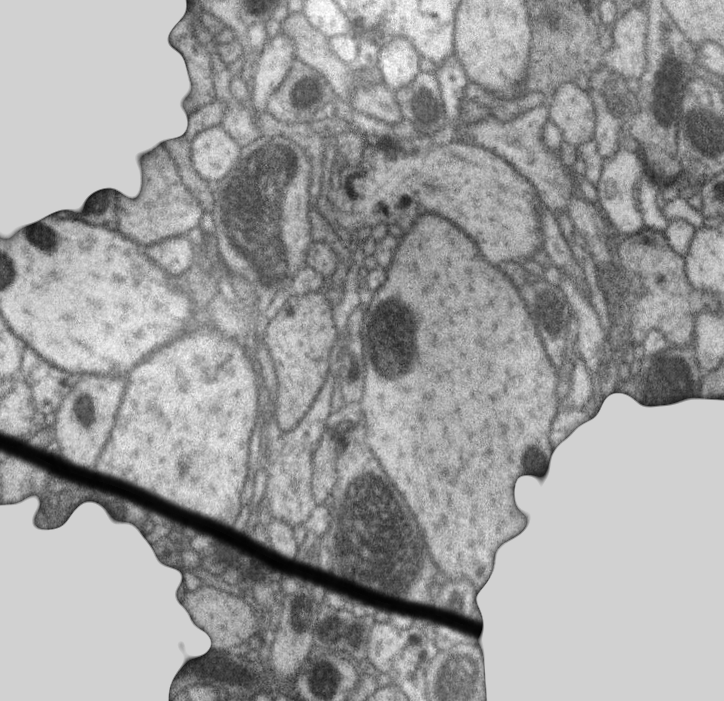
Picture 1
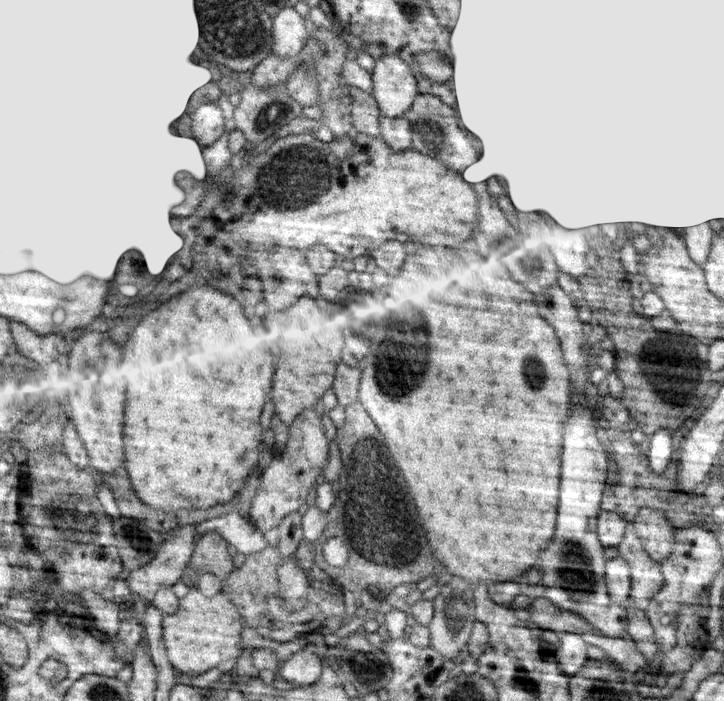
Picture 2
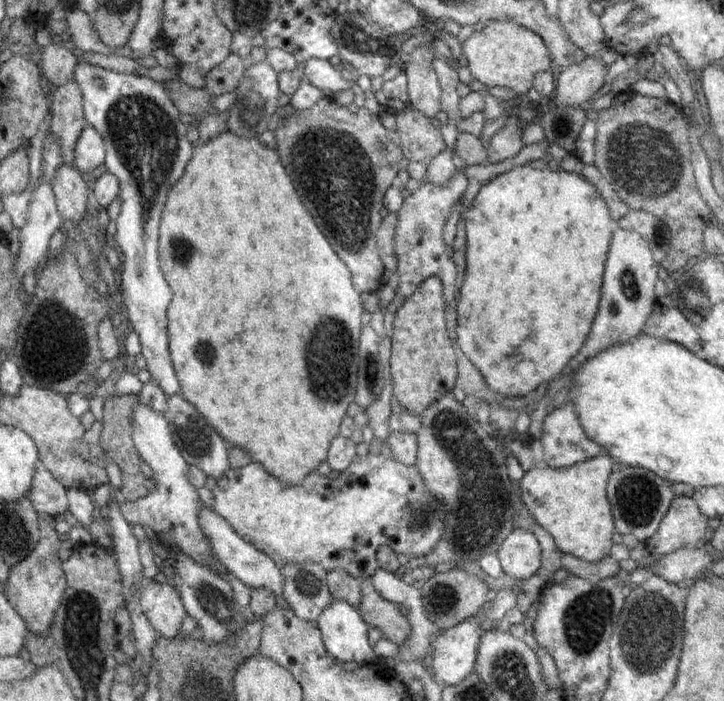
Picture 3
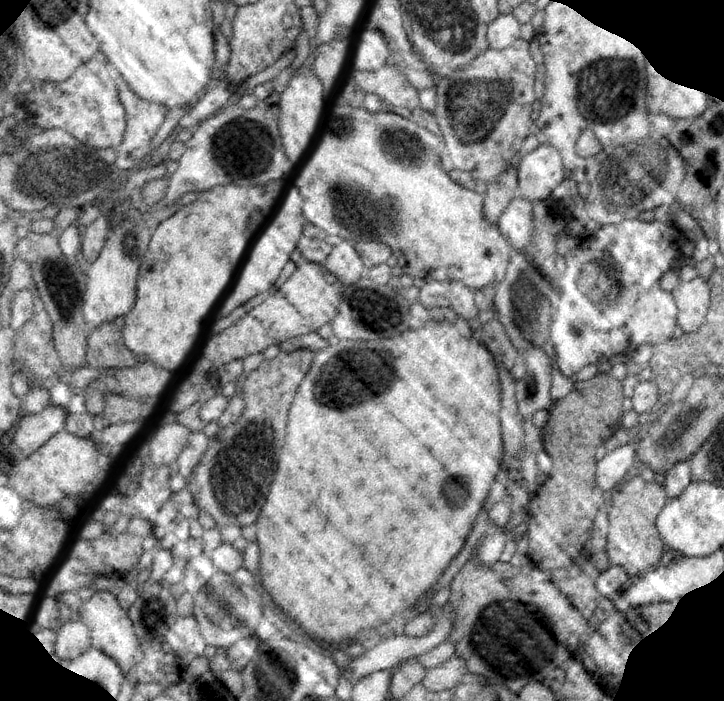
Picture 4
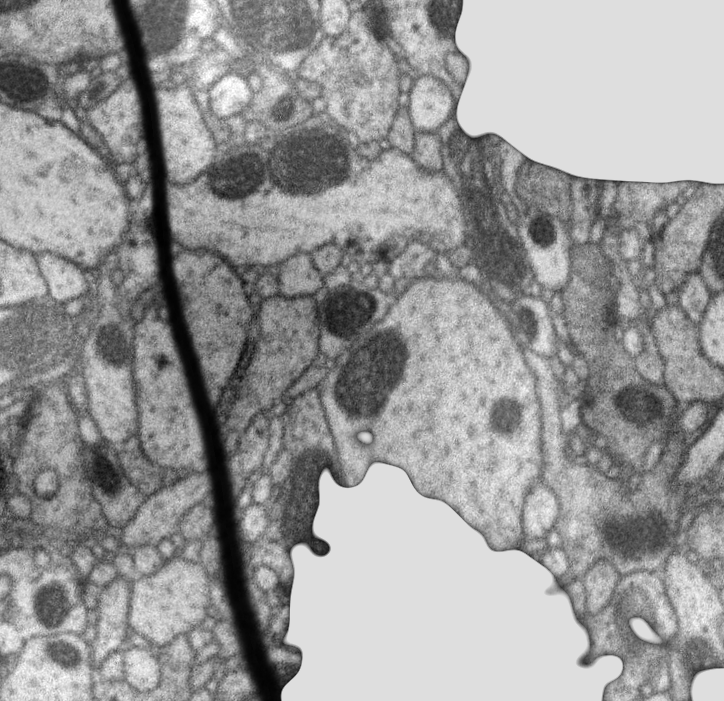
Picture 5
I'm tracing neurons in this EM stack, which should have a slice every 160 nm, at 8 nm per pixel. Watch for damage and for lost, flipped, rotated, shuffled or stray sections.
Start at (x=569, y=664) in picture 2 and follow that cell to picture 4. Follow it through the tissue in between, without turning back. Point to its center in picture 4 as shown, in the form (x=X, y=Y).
(x=395, y=649)

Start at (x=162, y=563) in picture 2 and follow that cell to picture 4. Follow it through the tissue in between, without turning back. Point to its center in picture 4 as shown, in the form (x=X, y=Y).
(x=144, y=380)

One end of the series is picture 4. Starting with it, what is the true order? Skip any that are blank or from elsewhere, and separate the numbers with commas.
4, 5, 2, 3, 1

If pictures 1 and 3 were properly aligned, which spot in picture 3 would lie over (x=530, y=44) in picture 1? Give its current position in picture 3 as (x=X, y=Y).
(x=214, y=671)

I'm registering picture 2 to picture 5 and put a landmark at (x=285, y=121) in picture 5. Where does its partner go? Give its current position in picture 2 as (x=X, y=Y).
(x=258, y=132)

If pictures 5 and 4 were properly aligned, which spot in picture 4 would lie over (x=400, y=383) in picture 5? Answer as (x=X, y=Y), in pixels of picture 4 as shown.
(x=385, y=397)

